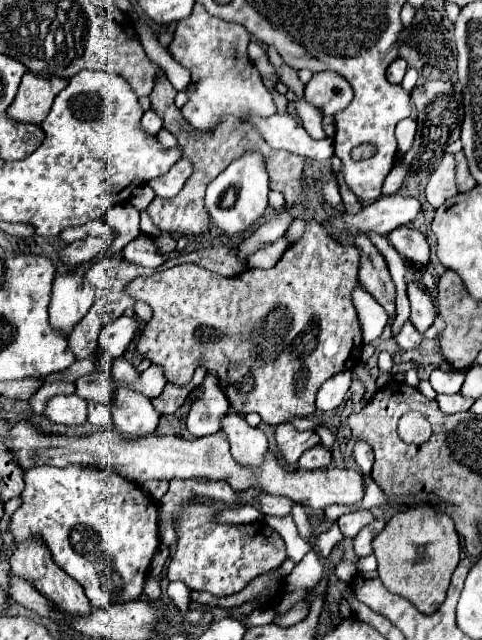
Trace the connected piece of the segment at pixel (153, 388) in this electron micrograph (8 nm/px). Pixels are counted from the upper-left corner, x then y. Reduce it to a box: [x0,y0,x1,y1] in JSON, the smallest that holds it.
[128,365,166,399]

